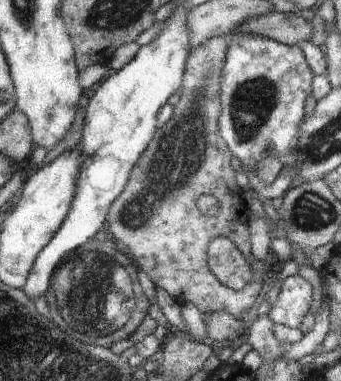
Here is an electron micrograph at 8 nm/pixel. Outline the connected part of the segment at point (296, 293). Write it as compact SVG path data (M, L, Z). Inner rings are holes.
M291 274L284 280L277 300L267 313L274 322L297 328L304 316L309 314L310 302L311 285L303 277Z

